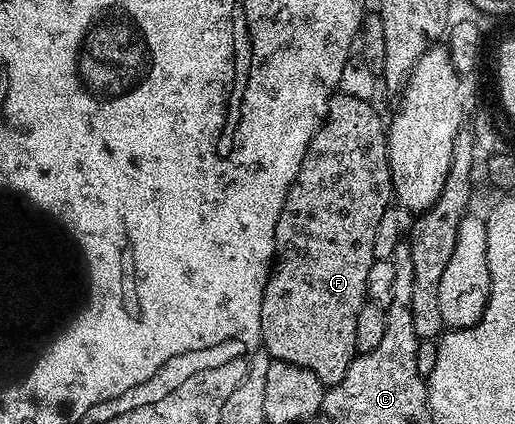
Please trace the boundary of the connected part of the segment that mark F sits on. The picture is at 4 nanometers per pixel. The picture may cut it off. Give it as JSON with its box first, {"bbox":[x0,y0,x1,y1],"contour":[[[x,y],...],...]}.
{"bbox":[261,93,392,385],"contour":[[[342,93],[332,95],[327,106],[327,118],[322,127],[317,129],[313,141],[309,141],[309,149],[305,153],[305,161],[301,161],[301,169],[297,169],[297,177],[285,197],[285,205],[281,209],[281,217],[277,217],[275,230],[275,257],[271,275],[265,285],[265,293],[261,301],[261,347],[271,356],[272,360],[280,359],[293,365],[301,365],[312,371],[325,385],[339,383],[341,377],[349,369],[356,357],[355,342],[357,341],[357,313],[361,313],[364,303],[368,302],[367,282],[369,269],[376,261],[373,253],[373,241],[377,238],[377,225],[381,225],[381,217],[385,217],[385,209],[392,206],[391,170],[387,156],[387,127],[385,119],[375,112],[374,102],[349,97]]]}

